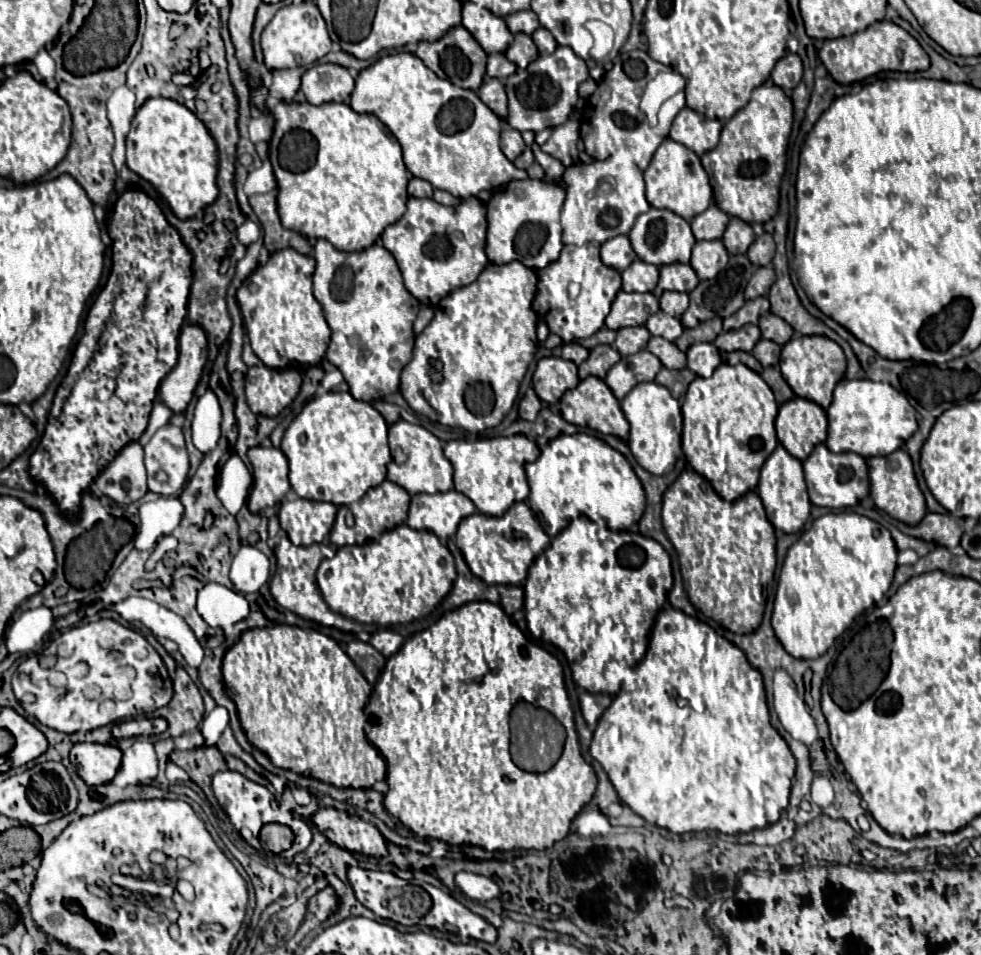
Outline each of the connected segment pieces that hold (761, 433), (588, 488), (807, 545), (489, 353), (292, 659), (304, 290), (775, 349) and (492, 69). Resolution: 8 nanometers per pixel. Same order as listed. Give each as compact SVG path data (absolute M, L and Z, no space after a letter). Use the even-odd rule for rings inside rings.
M721 364L711 378L695 378L689 384L681 406L683 454L723 500L733 502L757 488L761 466L779 444L775 436L778 409L765 380L743 364Z
M557 436L541 450L541 456L535 462L525 464L525 472L531 488L527 502L543 516L543 530L549 536L559 534L565 528L565 520L571 520L577 514L611 530L627 530L643 516L645 492L639 478L623 454L595 436Z
M853 512L817 518L785 556L771 618L775 636L793 658L823 656L857 616L884 597L895 568L895 542L883 526Z
M509 262L505 266L489 264L473 284L457 288L455 292L445 296L435 308L431 324L417 336L413 356L401 372L401 394L407 404L417 414L423 414L451 428L481 432L485 428L497 426L503 416L513 408L523 376L537 348L537 314L531 310L535 290L537 274L519 262ZM431 358L439 358L443 362L445 380L439 386L429 382L429 376L425 374L425 366Z
M285 624L247 630L223 658L223 682L229 698L237 706L247 740L265 752L275 766L317 778L335 788L371 788L375 782L385 780L385 760L363 730L363 708L373 686L333 638L311 628L303 630Z
M287 248L271 254L267 264L249 276L247 282L257 286L255 292L249 290L249 284L237 290L237 302L251 348L267 368L317 366L327 352L331 330L323 318L321 304L313 296L313 272L315 260L311 256Z
M759 340L751 352L763 366L775 366L780 361L781 346L771 340Z
M489 54L489 60L487 60L487 76L489 78L499 78L499 80L505 80L507 76L515 74L517 66L511 64L503 54Z

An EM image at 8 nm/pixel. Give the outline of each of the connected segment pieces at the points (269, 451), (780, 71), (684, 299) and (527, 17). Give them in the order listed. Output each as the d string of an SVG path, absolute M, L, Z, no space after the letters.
M251 448L247 456L251 460L255 480L247 508L253 514L259 514L261 510L279 504L289 494L289 466L285 454L277 448Z
M787 52L783 58L779 58L773 72L771 72L773 84L787 90L787 92L799 84L801 76L803 76L801 58L797 54L791 54L791 52Z
M663 292L663 296L659 298L659 304L665 314L679 318L689 306L689 296L685 292Z
M523 10L523 12L515 12L511 16L505 18L507 28L517 34L517 32L525 32L525 34L533 34L539 28L539 20L535 16L535 12L531 10Z

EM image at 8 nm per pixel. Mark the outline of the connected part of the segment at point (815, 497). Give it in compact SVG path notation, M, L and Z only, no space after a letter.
M825 444L815 446L815 452L803 462L805 470L805 482L807 482L807 492L809 498L815 506L825 506L825 508L853 508L861 498L869 494L869 476L867 476L867 464L861 456L843 452L843 454L833 454Z

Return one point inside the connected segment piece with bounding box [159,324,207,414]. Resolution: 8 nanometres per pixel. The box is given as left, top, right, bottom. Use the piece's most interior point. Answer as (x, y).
(176, 390)

